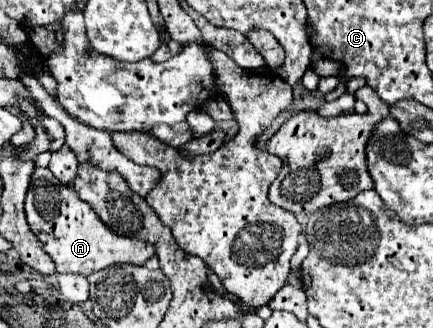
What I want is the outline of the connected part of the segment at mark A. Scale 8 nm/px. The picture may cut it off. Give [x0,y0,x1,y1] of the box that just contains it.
[25,169,155,277]

